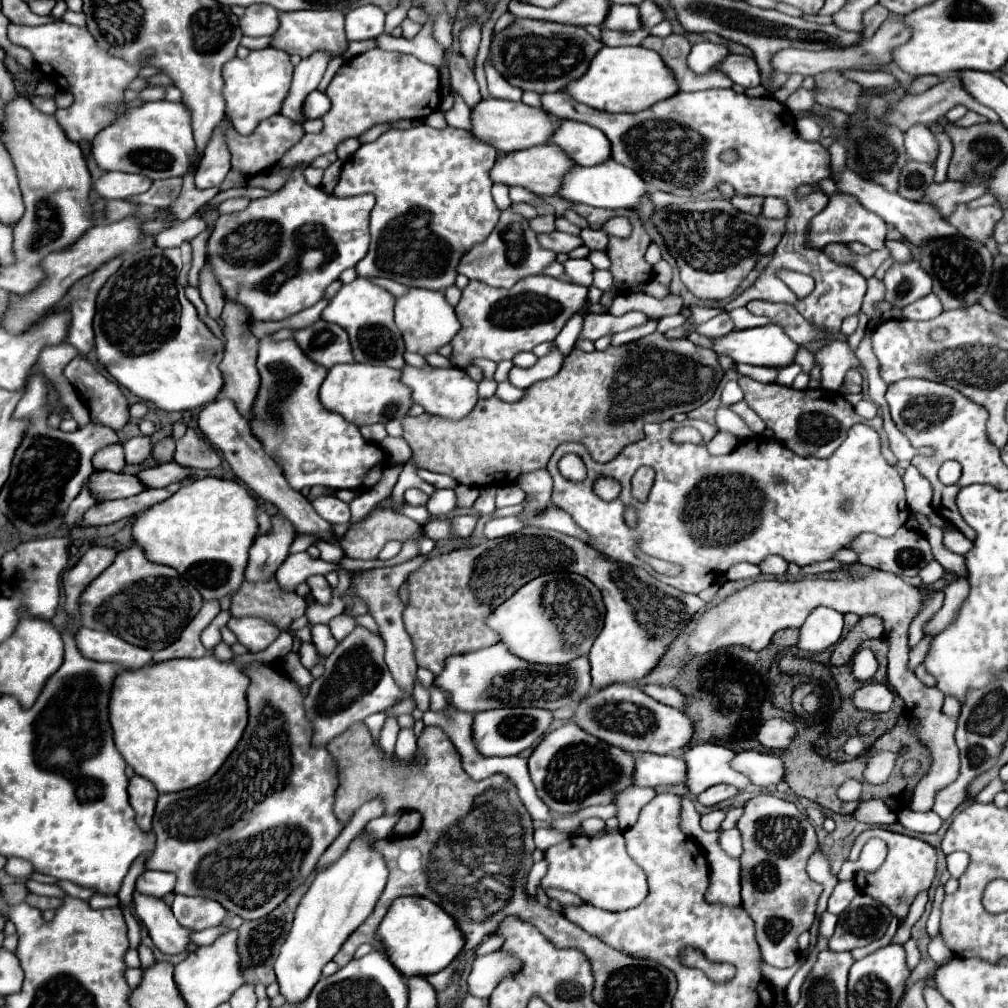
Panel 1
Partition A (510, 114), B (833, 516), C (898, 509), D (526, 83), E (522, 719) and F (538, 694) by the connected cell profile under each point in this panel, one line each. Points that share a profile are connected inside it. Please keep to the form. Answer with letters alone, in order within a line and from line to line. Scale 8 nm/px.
A
B C
D
E
F

